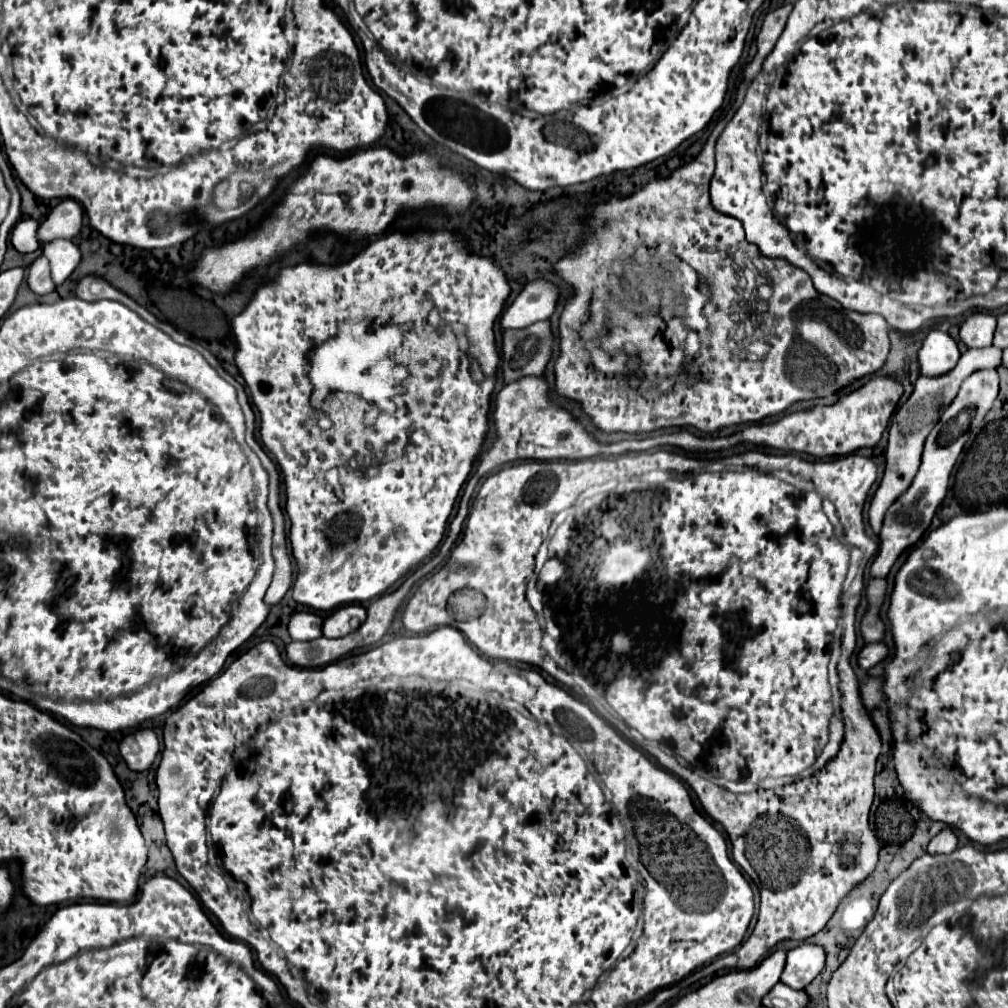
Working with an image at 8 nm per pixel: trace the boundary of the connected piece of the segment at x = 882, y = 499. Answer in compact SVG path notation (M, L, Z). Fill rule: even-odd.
M990 345L984 349L968 349L958 365L954 367L954 371L948 371L946 375L938 375L934 379L928 379L926 375L920 377L914 385L914 393L910 395L910 399L894 413L892 423L890 423L890 431L888 431L888 451L886 451L886 471L882 477L882 483L878 487L878 491L872 497L870 503L870 511L868 511L868 519L870 519L870 527L874 529L874 533L878 533L882 529L882 519L888 511L888 507L894 503L894 499L898 499L898 495L902 495L902 491L906 491L906 487L910 487L910 481L914 481L914 475L918 471L918 463L922 463L922 447L926 441L928 431L938 423L942 411L954 401L954 397L960 391L962 381L978 371L978 369L992 369L998 367L1002 363L1002 349Z

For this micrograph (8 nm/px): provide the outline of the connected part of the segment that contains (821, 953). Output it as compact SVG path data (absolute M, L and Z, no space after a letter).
M802 943L788 951L782 983L792 989L804 989L826 965L826 949L822 945Z

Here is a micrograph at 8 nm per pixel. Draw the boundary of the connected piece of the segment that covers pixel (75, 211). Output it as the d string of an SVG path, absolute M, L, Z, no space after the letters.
M64 199L58 203L46 221L38 229L40 243L48 243L50 239L72 239L82 229L84 209L74 199Z

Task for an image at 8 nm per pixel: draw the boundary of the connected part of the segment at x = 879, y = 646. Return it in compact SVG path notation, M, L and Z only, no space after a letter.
M868 643L860 655L858 655L858 665L862 669L872 669L874 665L878 665L880 661L884 661L888 657L888 647L886 643Z

